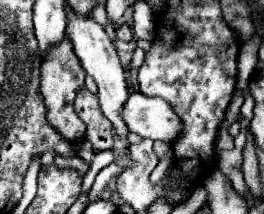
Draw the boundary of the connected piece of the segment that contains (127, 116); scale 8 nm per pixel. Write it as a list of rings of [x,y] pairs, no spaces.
[[[132,93],[130,99],[126,101],[122,117],[132,133],[152,141],[164,141],[172,145],[182,133],[180,117],[160,97]]]

